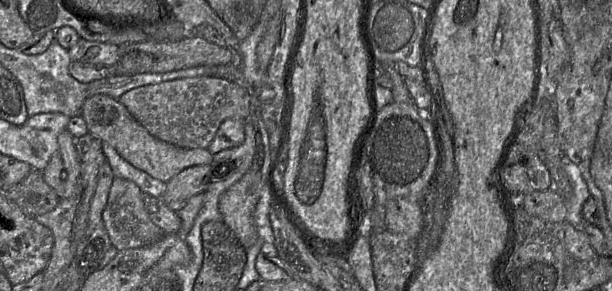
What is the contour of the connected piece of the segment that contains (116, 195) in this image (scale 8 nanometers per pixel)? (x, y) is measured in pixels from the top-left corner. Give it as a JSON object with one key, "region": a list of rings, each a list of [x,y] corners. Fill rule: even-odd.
{"region":[[[114,178],[113,180],[103,211],[103,221],[111,245],[118,252],[153,244],[166,235],[149,217],[144,205],[143,192],[134,182],[122,178]]]}

